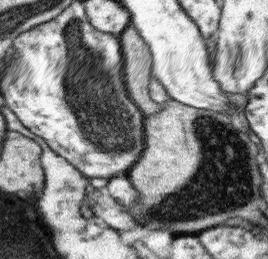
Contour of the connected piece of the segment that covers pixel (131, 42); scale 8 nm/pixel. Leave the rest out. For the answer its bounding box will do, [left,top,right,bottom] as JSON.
[120,25,161,117]

